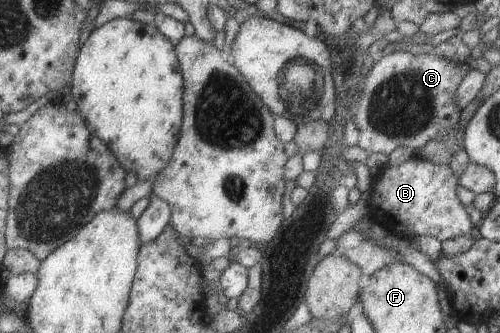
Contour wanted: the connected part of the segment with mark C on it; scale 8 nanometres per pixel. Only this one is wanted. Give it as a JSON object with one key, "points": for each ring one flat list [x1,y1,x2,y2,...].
{"points":[[399,50,376,58,363,77,362,93,357,99,357,108,353,114,353,124,359,131,357,146,367,151,367,154,374,152,391,156,398,147,408,147,416,153,424,143,428,143,434,137,440,137,442,131,452,129,461,111,456,107,454,93,466,71,468,71,466,65,450,63,442,59,441,55,436,56,433,53,413,55]]}

